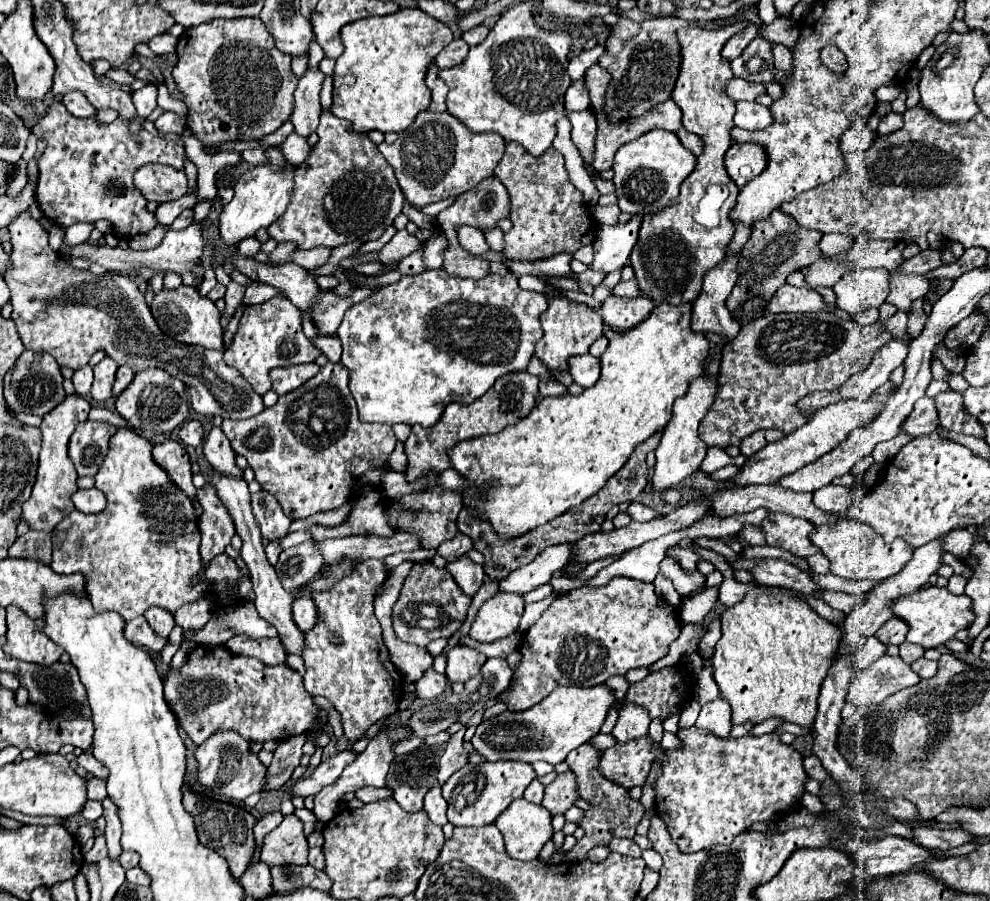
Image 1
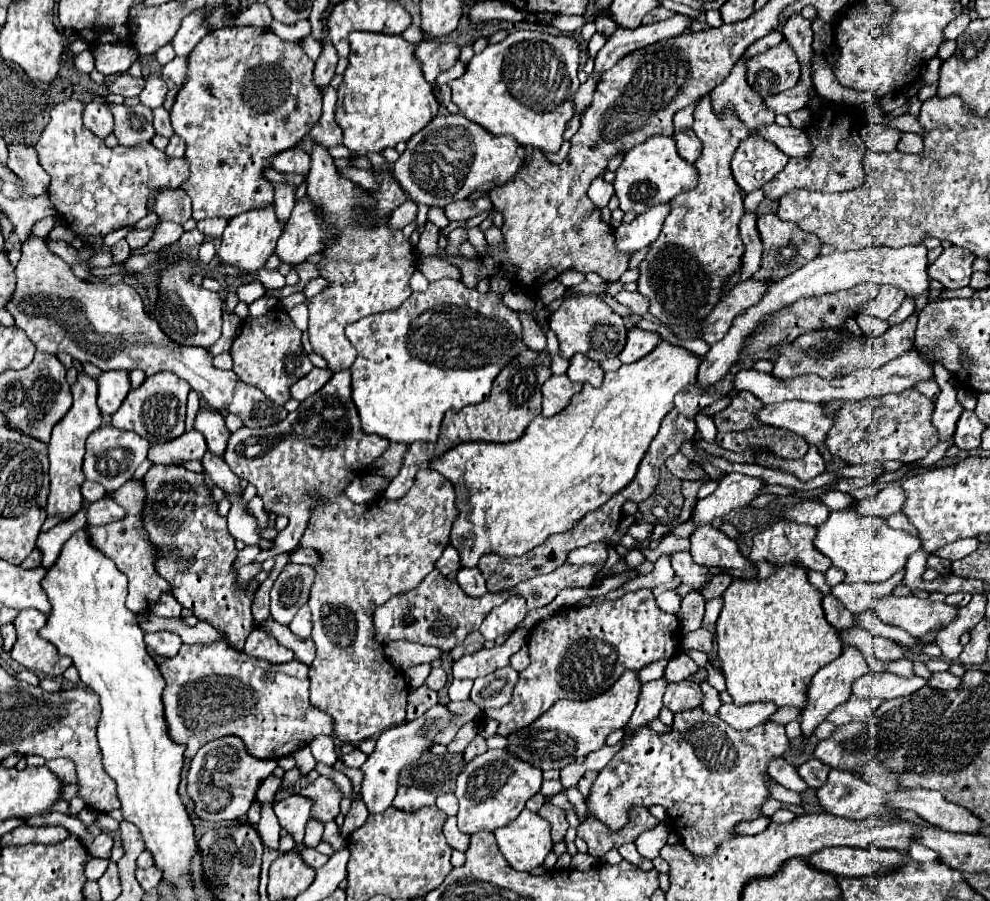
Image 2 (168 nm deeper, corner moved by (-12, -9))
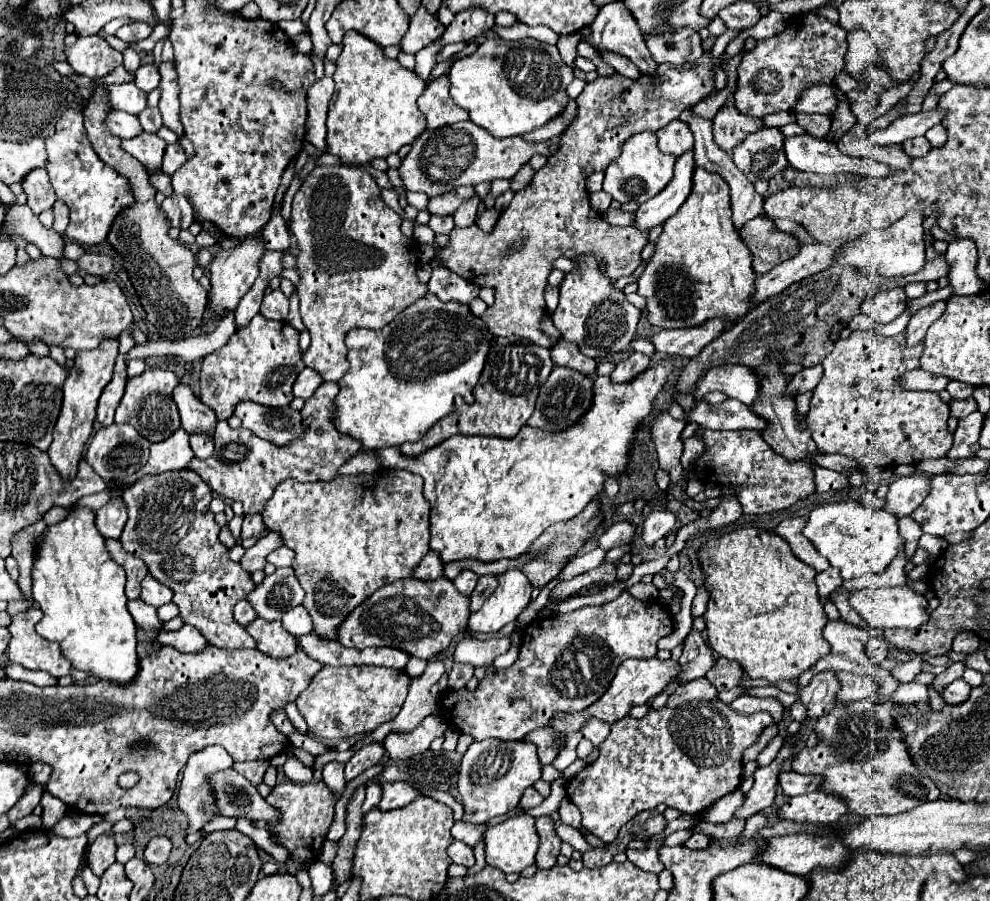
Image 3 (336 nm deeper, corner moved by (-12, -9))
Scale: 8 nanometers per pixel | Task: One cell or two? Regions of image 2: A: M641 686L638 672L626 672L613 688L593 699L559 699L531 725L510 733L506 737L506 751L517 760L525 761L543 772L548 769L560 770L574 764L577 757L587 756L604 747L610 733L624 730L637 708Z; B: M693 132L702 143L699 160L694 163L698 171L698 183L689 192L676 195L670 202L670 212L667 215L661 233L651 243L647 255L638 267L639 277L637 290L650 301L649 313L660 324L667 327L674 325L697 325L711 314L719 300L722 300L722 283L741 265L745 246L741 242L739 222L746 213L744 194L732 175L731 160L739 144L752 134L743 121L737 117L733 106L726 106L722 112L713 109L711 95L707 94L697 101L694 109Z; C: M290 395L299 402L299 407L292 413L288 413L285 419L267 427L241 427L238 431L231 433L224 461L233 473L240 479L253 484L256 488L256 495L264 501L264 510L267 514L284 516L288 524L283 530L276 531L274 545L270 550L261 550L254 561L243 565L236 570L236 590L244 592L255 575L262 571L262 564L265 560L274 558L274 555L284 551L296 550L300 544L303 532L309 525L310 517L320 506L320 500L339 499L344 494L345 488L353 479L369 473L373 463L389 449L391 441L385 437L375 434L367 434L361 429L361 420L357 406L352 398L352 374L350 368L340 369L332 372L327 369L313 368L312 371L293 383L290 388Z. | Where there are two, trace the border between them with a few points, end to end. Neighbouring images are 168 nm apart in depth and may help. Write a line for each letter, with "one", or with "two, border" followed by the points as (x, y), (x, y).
A: one
B: one
C: two, border (334, 372), (320, 388), (299, 402)

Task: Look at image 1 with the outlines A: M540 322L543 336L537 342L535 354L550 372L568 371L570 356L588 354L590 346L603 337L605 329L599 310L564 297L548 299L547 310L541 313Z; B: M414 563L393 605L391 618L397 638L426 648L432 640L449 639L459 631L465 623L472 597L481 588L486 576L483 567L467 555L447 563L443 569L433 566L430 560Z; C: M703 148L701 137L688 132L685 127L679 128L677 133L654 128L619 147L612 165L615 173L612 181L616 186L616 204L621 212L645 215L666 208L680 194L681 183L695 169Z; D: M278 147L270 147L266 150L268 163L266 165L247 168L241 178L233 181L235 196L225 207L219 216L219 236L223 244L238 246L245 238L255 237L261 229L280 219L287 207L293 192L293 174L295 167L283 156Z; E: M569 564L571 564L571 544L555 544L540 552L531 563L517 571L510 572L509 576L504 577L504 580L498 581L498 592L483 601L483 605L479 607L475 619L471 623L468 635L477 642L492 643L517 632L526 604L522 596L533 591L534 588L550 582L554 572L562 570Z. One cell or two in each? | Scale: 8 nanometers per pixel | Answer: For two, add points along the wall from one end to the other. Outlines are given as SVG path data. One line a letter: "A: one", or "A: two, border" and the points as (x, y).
A: one
B: two, border (446, 567), (446, 571), (458, 587), (471, 597)
C: two, border (676, 133), (676, 137), (696, 157)
D: one
E: two, border (498, 591), (512, 591), (521, 597)

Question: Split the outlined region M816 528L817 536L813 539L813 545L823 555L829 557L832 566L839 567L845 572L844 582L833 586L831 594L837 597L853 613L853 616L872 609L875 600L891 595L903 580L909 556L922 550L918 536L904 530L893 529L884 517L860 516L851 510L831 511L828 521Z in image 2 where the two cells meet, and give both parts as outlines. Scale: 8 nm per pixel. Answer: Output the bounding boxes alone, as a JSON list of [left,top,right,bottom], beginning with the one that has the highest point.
[[813,510,922,584],[831,569,905,616]]

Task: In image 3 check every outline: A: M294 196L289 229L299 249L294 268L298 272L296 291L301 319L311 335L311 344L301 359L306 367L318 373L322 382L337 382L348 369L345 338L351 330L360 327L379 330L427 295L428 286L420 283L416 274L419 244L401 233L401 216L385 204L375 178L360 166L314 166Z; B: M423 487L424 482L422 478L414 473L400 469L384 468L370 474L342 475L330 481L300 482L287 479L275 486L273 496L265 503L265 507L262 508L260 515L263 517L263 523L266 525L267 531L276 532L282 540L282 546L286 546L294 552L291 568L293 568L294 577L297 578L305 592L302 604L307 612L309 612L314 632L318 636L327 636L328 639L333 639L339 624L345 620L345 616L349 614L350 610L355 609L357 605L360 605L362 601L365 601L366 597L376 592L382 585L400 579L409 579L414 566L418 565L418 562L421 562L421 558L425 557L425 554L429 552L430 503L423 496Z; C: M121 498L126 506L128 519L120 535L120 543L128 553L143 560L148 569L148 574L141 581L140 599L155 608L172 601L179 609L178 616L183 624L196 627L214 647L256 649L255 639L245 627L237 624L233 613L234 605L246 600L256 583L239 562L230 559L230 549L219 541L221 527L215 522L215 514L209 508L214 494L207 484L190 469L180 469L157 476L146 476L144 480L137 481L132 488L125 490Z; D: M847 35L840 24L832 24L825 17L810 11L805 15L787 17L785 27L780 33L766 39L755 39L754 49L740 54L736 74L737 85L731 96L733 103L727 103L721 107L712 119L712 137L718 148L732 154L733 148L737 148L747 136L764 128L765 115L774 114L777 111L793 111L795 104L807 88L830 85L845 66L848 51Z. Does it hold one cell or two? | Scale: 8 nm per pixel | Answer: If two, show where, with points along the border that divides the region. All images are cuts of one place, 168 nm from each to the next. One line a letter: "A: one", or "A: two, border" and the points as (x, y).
A: one
B: one
C: two, border (148, 574), (164, 584), (172, 592), (172, 600)
D: two, border (733, 103), (739, 112), (762, 119)

